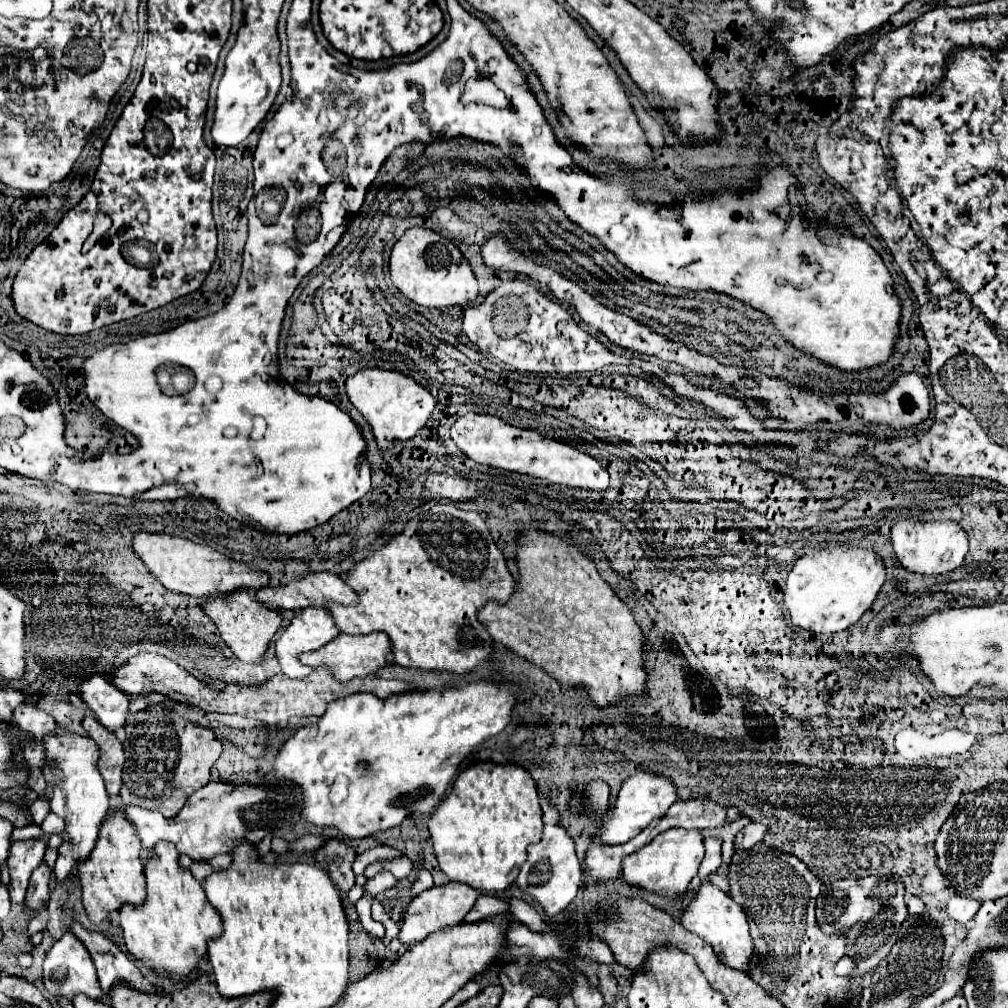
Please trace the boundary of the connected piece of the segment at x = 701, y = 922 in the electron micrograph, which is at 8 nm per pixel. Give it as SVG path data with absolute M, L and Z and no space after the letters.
M708 881L702 883L694 901L686 907L686 911L682 915L682 925L688 931L696 933L700 939L704 939L726 967L732 967L738 971L750 971L748 965L754 957L754 941L750 937L744 909L738 903L734 903L730 895L726 895L724 891L720 891L718 887L714 887Z

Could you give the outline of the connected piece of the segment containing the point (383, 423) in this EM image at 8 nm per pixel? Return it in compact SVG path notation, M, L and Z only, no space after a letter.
M362 369L356 375L348 377L346 393L348 393L350 403L368 421L380 451L388 449L388 441L412 439L426 425L426 421L430 419L436 407L436 399L424 387L420 387L412 377L402 375L398 371Z

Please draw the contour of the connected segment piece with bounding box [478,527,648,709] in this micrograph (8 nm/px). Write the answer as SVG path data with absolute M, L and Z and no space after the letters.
M534 527L520 533L516 565L520 571L520 579L512 599L504 605L490 601L478 613L480 623L488 629L492 639L538 665L562 687L584 689L586 699L596 709L614 707L622 699L628 701L628 697L642 697L648 681L644 667L646 637L634 621L632 611L600 577L596 565L588 557L584 557L574 545L568 545L562 537L536 531Z

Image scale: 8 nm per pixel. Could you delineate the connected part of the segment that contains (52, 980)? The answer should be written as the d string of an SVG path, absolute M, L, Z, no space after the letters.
M66 933L64 937L60 937L48 951L46 961L44 961L44 971L42 971L42 983L52 997L62 995L68 1001L72 1001L76 993L84 993L92 999L102 997L102 989L98 985L98 977L96 977L91 956L86 947L82 945L82 941L78 941L78 937L74 937L72 933Z

